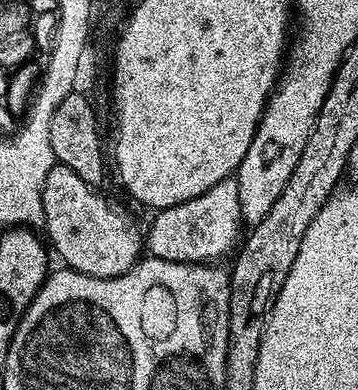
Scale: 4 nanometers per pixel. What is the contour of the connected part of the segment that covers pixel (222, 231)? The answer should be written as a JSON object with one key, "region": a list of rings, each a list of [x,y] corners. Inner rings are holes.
{"region":[[[235,180],[219,182],[214,184],[214,188],[202,192],[202,196],[194,196],[194,200],[155,211],[153,218],[156,219],[153,220],[152,227],[146,230],[146,250],[151,257],[197,264],[220,260],[223,254],[233,253],[241,237],[238,184]]]}

